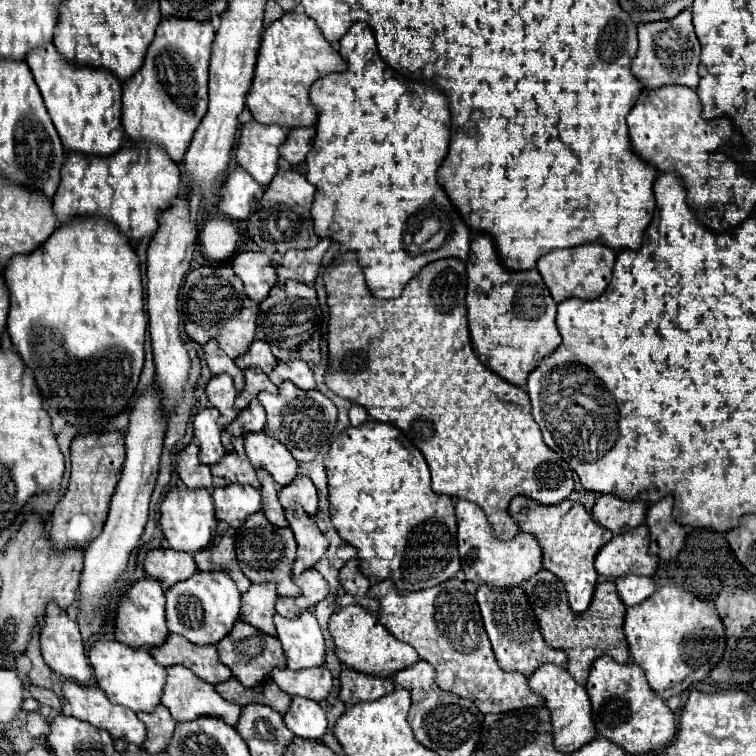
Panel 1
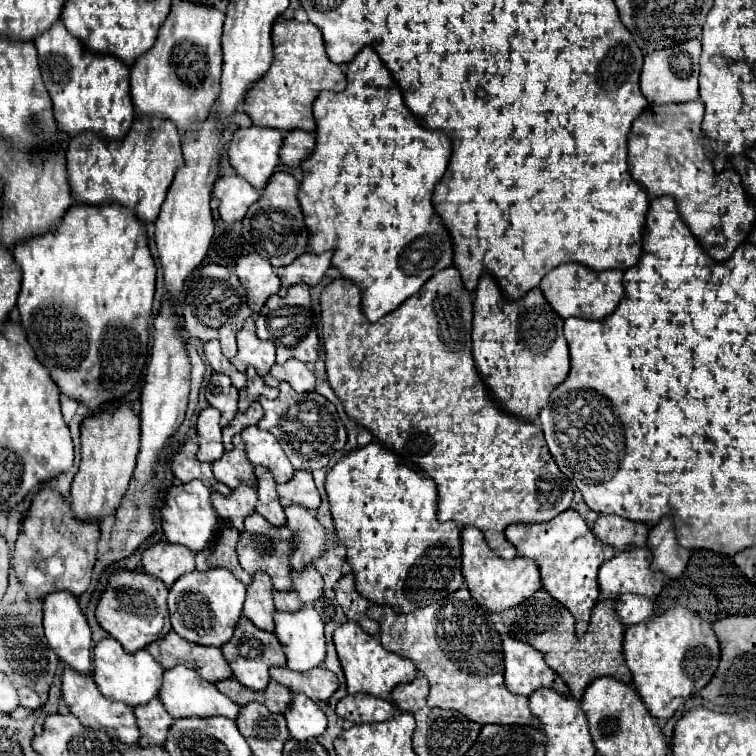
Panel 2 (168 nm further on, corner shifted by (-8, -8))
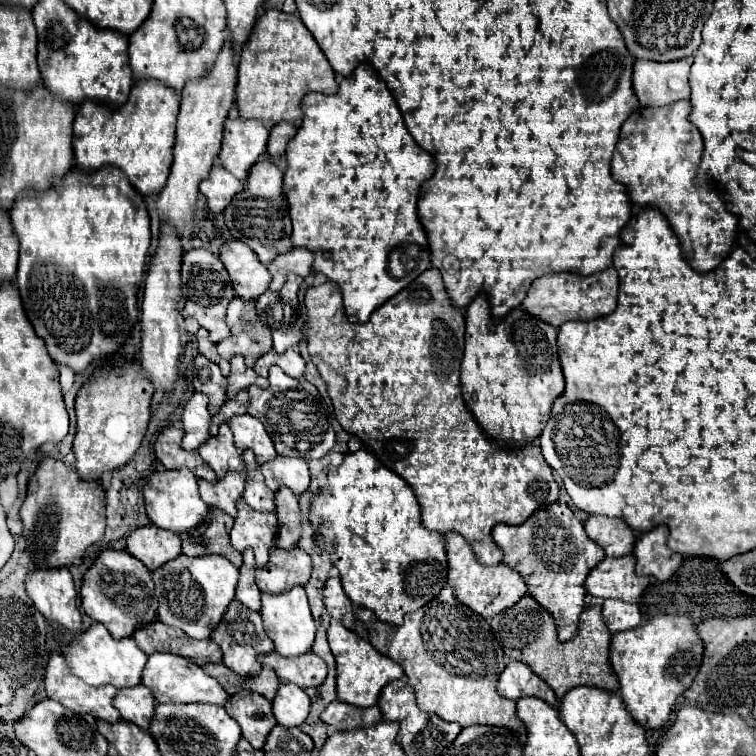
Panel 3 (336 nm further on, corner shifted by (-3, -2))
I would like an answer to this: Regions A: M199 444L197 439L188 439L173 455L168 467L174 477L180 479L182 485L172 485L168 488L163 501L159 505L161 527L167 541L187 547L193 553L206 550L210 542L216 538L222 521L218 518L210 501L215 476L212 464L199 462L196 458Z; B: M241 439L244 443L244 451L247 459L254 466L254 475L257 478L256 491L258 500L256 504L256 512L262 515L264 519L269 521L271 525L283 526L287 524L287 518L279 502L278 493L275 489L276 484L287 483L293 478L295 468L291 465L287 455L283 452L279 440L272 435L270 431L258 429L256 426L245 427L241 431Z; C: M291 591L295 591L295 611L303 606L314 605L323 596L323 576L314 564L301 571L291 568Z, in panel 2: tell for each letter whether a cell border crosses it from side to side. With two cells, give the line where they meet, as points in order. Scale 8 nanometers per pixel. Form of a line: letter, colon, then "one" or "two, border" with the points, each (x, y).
A: two, border (183, 483), (196, 478), (210, 489)
B: two, border (254, 466), (264, 466), (272, 474), (276, 483)
C: one

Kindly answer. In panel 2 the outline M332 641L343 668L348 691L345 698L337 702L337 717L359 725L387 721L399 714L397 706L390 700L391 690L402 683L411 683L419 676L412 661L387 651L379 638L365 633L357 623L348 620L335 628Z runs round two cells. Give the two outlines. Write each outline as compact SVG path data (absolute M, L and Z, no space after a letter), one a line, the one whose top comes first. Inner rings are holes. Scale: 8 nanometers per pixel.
M346 620L335 628L332 641L343 668L348 694L364 694L378 696L379 699L390 700L391 690L402 683L411 683L419 676L412 661L401 658L383 648L379 638L365 633L357 623Z
M347 694L337 702L335 713L341 720L359 725L387 721L399 714L399 711L392 700L379 699L374 695Z

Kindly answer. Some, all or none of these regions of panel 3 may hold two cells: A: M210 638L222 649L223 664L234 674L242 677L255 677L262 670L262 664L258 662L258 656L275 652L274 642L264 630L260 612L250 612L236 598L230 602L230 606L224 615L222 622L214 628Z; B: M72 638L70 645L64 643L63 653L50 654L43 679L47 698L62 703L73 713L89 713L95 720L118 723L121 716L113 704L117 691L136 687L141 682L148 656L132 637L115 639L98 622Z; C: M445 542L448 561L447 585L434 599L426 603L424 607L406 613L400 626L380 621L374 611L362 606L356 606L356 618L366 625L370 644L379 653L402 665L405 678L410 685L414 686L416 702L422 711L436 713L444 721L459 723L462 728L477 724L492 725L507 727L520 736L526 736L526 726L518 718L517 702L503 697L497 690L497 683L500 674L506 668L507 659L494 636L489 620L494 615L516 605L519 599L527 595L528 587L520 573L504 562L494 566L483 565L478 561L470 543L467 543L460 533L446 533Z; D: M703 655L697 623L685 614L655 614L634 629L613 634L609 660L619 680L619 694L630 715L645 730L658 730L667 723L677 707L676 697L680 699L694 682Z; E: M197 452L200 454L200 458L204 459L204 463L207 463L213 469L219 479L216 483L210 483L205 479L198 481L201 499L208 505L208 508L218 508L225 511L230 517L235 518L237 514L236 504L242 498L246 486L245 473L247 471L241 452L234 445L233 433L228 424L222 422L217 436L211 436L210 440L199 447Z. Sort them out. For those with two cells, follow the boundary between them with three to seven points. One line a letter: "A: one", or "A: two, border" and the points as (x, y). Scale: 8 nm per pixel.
A: one
B: two, border (63, 653), (65, 662), (77, 676), (96, 686), (111, 684), (118, 690)
C: two, border (447, 584), (459, 600), (488, 620)
D: one
E: two, border (244, 475), (240, 472), (229, 471), (219, 480)

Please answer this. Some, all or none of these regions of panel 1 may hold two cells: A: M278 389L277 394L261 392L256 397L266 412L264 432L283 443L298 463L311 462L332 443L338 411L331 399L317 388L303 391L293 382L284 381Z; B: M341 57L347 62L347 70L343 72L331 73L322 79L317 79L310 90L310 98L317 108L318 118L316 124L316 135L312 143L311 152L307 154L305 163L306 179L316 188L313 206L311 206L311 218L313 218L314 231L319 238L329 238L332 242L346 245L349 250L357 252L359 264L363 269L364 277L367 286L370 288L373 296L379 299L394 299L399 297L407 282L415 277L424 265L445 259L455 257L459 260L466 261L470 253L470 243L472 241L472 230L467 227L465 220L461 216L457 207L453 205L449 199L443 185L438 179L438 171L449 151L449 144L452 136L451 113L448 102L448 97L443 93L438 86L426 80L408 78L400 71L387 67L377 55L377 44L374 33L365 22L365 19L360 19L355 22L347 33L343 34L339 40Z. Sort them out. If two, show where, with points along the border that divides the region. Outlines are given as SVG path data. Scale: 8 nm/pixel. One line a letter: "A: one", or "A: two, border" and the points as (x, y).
A: one
B: one

